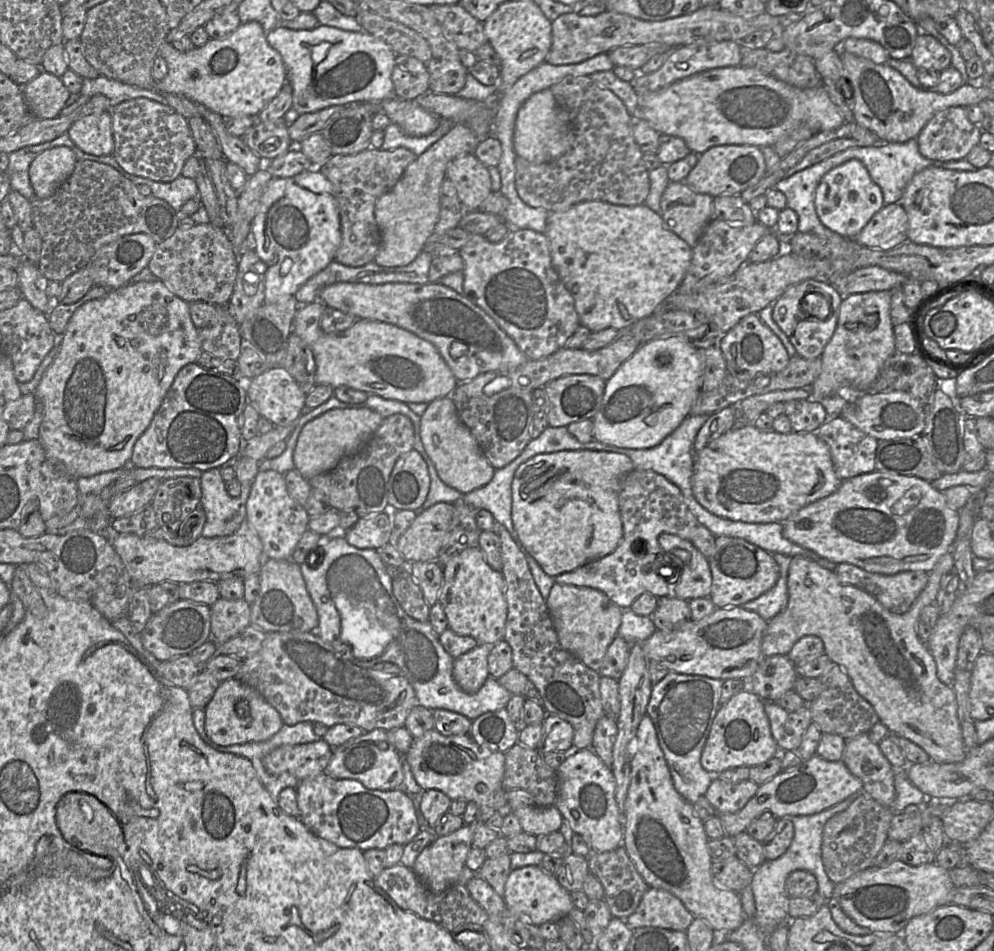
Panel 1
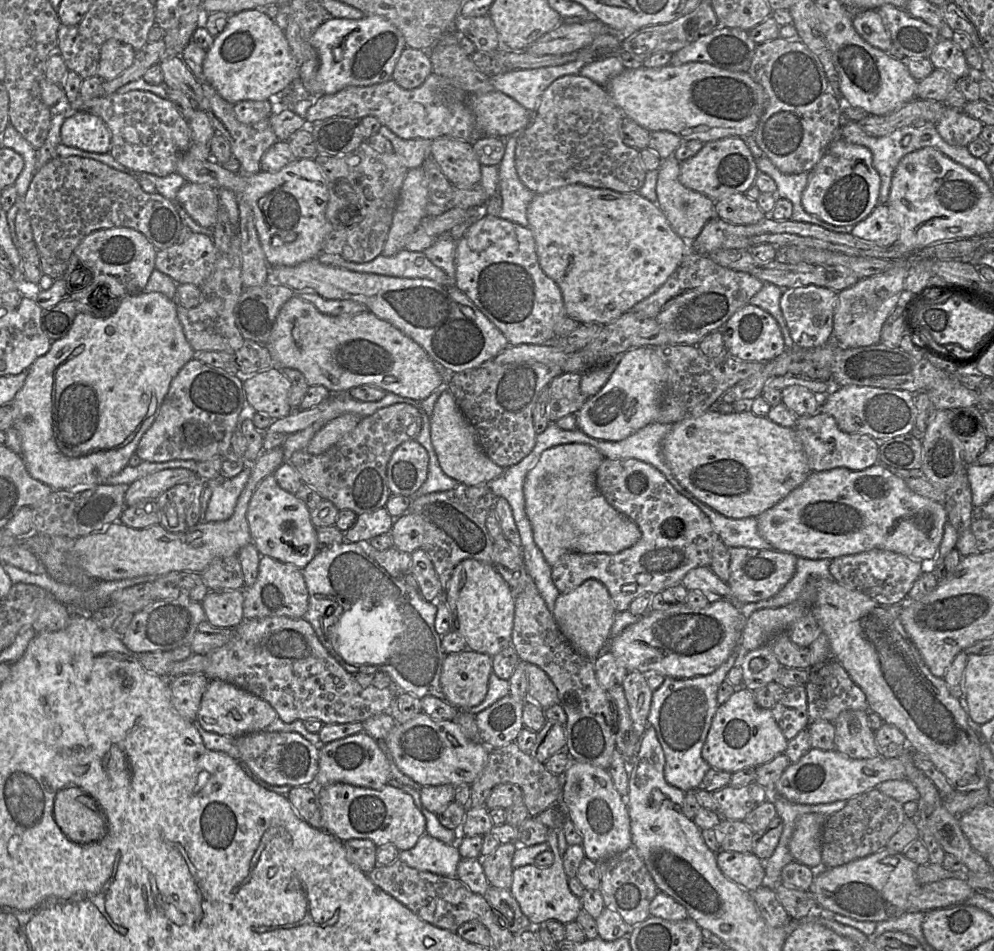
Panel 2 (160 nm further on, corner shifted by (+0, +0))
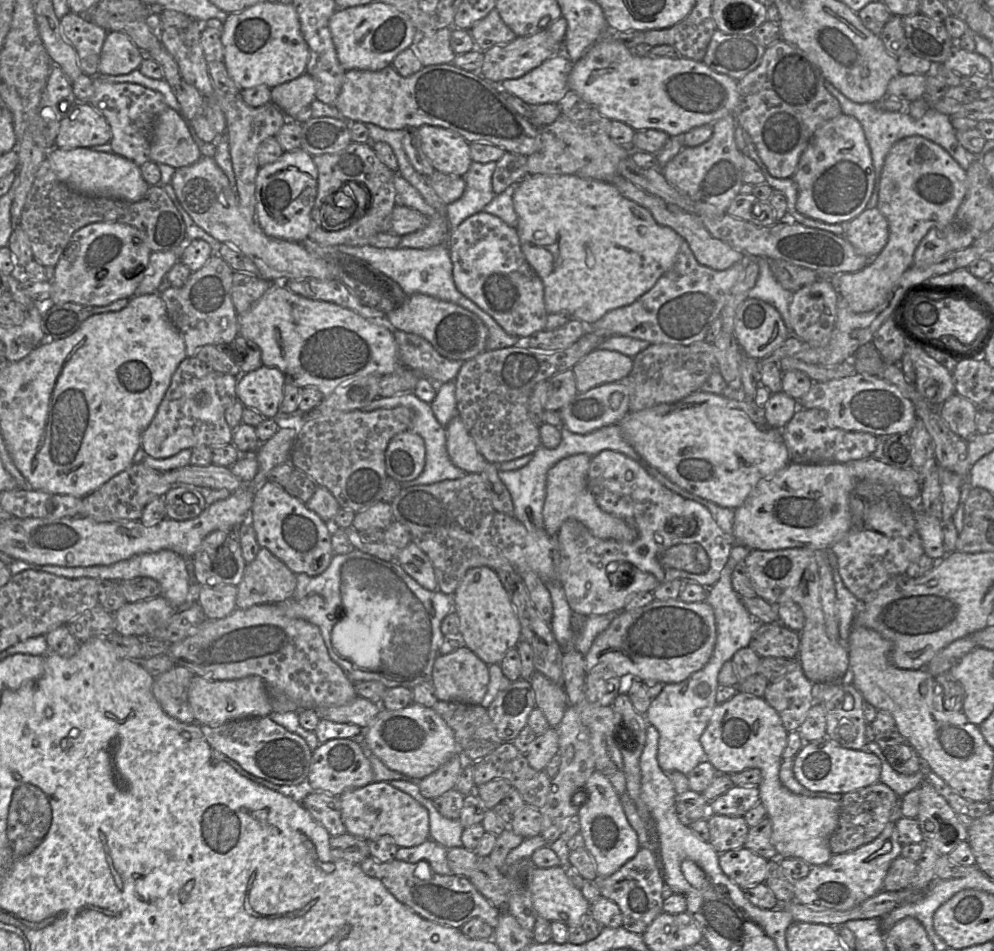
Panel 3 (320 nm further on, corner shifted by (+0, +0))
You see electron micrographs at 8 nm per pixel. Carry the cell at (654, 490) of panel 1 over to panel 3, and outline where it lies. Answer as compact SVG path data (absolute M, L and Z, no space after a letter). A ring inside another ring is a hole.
M604 450L591 458L587 486L599 507L636 528L638 537L633 542L601 539L576 519L570 518L563 522L556 535L557 550L554 552L553 562L556 581L562 586L573 612L586 616L620 612L635 594L653 592L661 584L675 579L696 582L705 588L711 588L719 580L735 543L717 525L705 506L672 492L649 475L641 464L611 450ZM678 516L694 518L698 525L696 533L692 536L677 536L670 531L670 520Z

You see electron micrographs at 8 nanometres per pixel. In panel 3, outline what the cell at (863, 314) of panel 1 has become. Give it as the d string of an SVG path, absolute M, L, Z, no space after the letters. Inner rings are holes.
M917 135L905 137L897 141L891 147L891 149L887 153L885 160L884 160L884 164L883 164L881 176L880 176L878 202L876 206L888 222L888 227L889 227L888 241L885 247L883 248L883 250L873 259L871 259L870 262L863 269L857 272L836 274L830 277L830 281L832 285L834 286L834 288L836 289L838 296L847 302L848 307L854 313L864 313L864 312L872 311L878 306L885 303L887 300L889 300L891 293L898 286L898 283L899 283L899 280L902 274L912 265L914 252L919 242L921 241L921 239L925 236L925 234L929 231L929 229L934 228L934 227L944 227L951 221L958 207L962 203L965 193L966 193L966 172L965 170L963 170L958 165L958 163L948 154L948 152L945 151L941 146L935 144L934 142L922 136L917 136Z

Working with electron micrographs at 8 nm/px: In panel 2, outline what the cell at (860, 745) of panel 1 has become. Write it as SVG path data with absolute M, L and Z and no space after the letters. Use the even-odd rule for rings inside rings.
M845 710L833 722L835 749L853 759L879 756L875 731L869 727L868 711Z

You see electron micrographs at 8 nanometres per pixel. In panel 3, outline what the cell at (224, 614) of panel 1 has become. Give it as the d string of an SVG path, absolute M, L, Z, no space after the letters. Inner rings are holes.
M201 585L197 589L197 602L206 619L221 619L230 615L237 608L236 597L237 586L234 585Z

